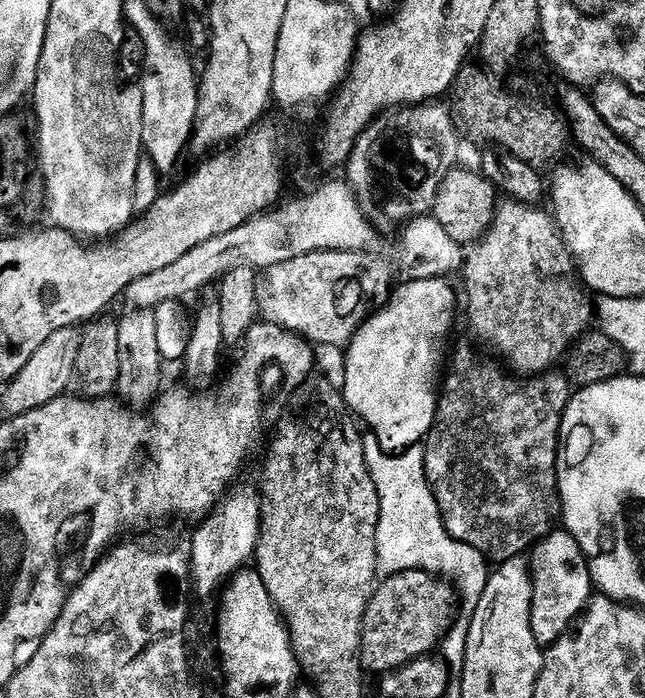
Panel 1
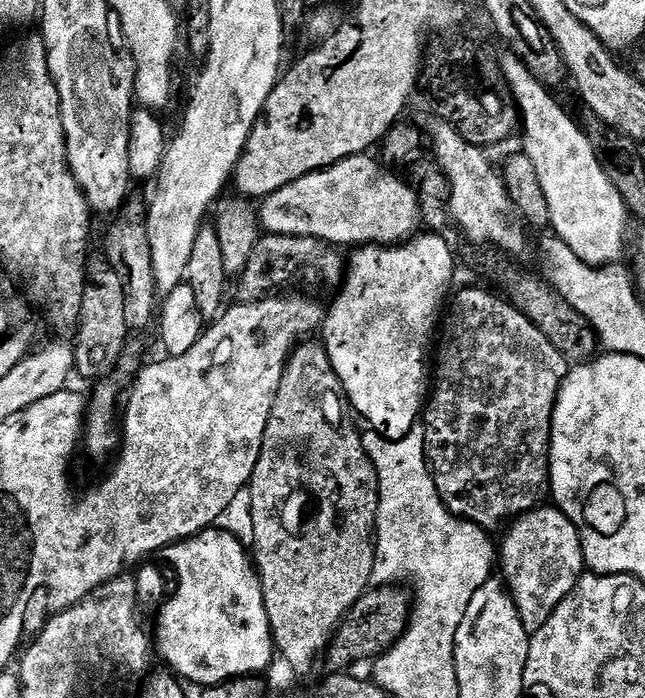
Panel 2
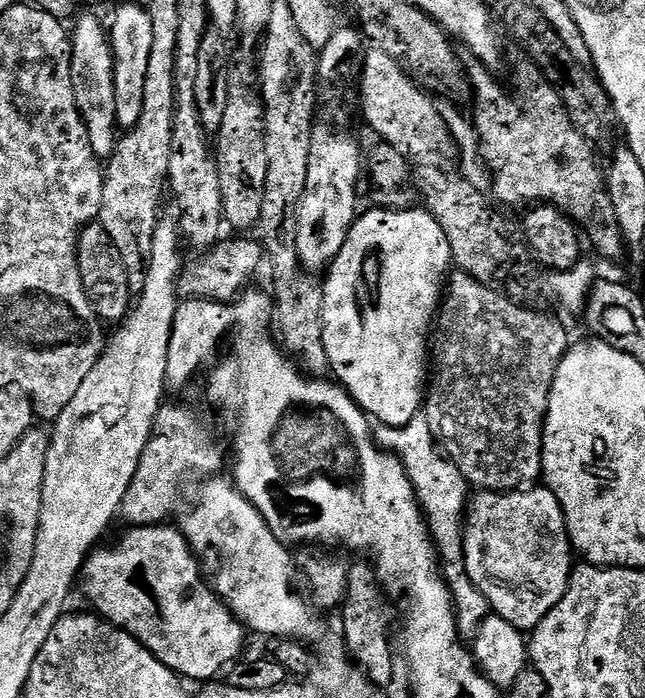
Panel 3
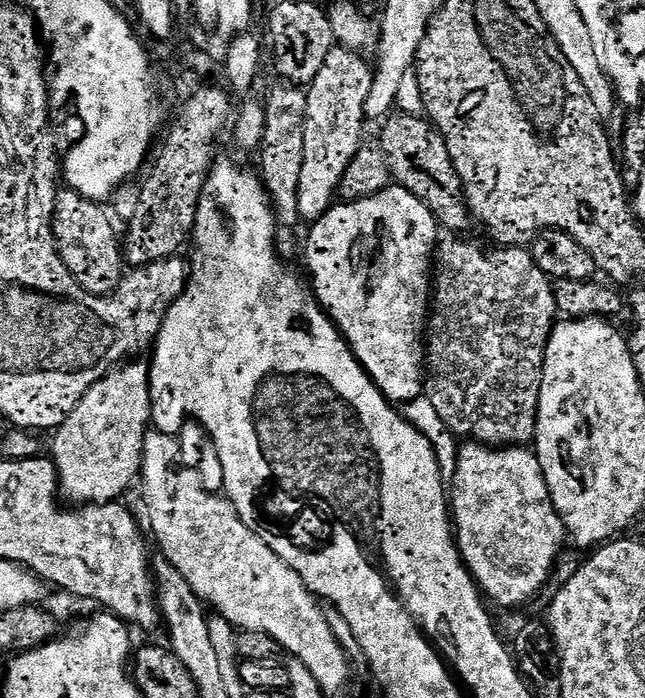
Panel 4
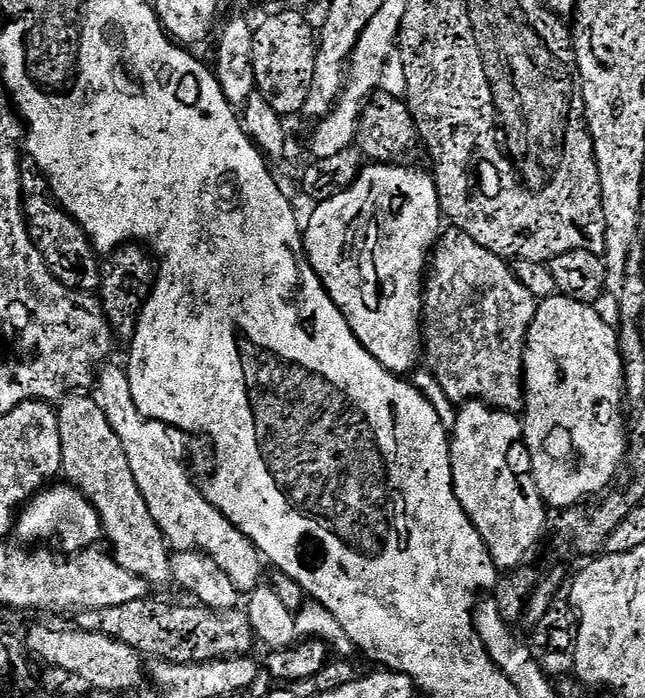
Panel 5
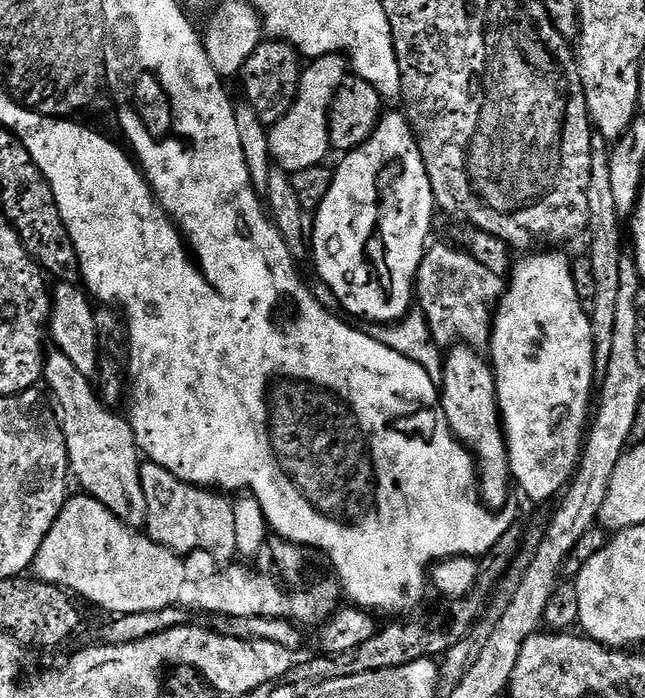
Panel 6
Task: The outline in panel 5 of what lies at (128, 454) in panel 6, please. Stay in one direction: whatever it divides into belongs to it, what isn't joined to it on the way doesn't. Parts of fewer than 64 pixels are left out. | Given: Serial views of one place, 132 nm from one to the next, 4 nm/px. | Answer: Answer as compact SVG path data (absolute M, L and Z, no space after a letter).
M69 394L57 407L63 475L95 506L101 531L112 544L110 550L117 564L149 585L169 583L172 580L170 545L148 510L120 438L97 401L84 395Z

